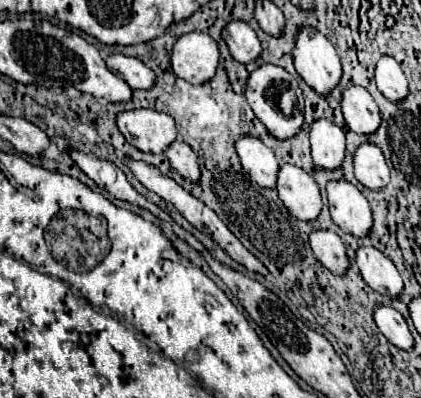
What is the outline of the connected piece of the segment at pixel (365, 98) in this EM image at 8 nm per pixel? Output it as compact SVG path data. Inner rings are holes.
M357 85L347 87L343 91L341 109L343 109L347 127L355 133L369 135L379 127L379 121L381 121L379 107L375 105L369 91L363 87L357 87Z

